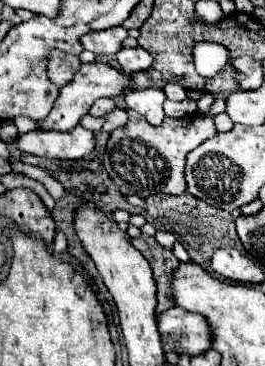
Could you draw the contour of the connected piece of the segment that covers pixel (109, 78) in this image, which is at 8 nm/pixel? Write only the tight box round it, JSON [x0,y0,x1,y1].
[39,62,133,132]

